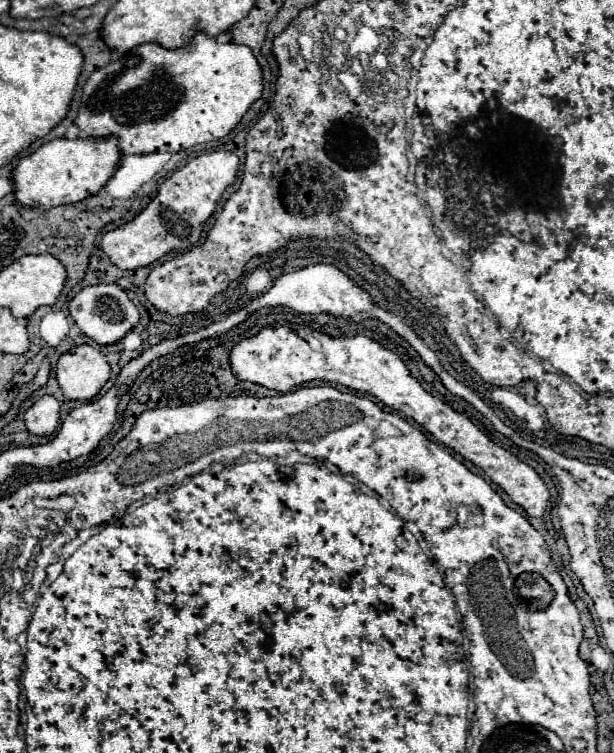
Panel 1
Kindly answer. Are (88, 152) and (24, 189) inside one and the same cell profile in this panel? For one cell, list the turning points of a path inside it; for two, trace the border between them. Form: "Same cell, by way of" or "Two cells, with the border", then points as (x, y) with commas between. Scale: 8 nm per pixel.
Same cell, by way of (69, 161)

